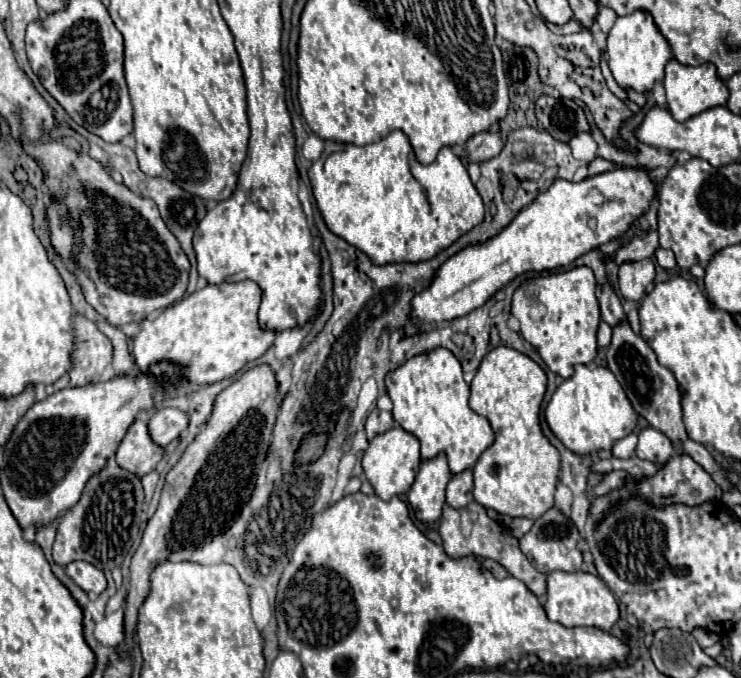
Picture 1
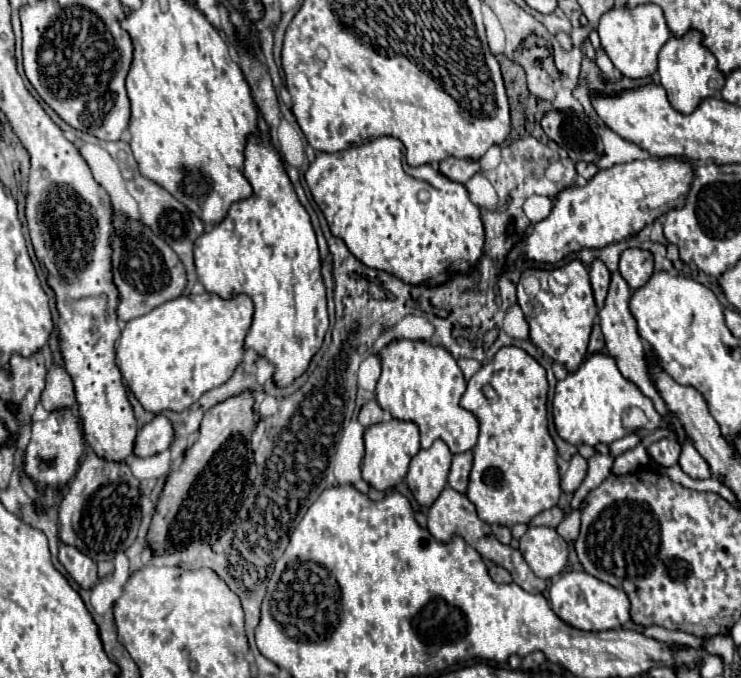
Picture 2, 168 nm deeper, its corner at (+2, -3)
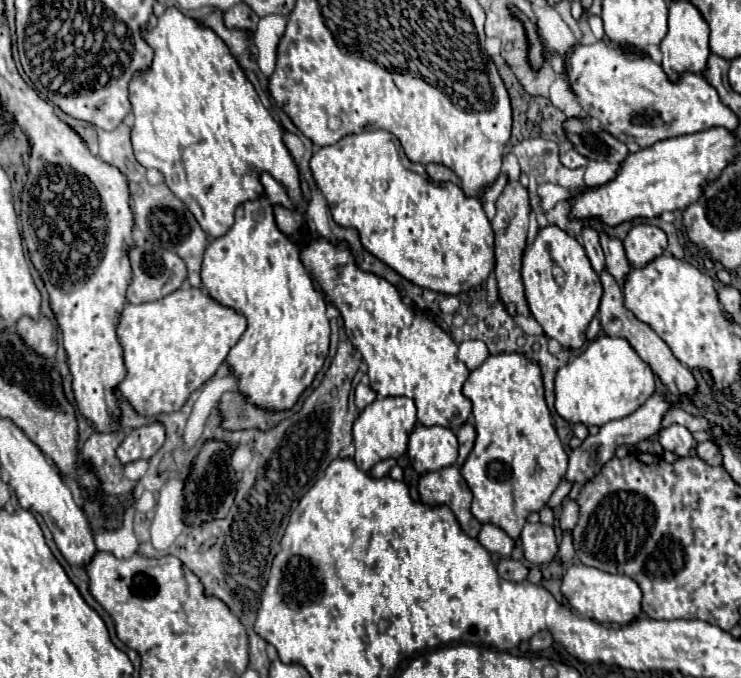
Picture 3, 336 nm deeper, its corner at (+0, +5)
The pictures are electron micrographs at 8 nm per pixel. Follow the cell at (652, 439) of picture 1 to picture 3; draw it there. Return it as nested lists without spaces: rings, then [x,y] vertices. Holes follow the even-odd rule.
[[[670,424],[670,426],[662,428],[658,442],[662,444],[664,450],[674,452],[676,456],[686,456],[690,452],[690,448],[696,444],[696,440],[692,438],[692,432],[680,424]]]

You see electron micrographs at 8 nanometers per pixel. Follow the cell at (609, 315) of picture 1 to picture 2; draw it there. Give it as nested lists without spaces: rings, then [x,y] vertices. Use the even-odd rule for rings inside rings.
[[[594,260],[590,266],[590,282],[592,282],[596,306],[602,308],[606,294],[608,294],[608,288],[610,288],[610,270],[600,260]]]

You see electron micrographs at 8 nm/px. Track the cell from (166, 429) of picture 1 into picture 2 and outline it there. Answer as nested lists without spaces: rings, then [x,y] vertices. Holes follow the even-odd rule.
[[[158,414],[154,416],[154,420],[150,420],[138,430],[136,444],[134,444],[134,456],[140,456],[140,458],[154,456],[166,450],[172,444],[172,440],[174,440],[172,422],[166,416]]]

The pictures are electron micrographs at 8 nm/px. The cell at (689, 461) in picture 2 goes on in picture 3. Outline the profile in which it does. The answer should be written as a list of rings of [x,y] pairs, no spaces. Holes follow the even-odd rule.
[[[700,442],[696,446],[696,452],[706,464],[722,464],[722,452],[714,442]]]

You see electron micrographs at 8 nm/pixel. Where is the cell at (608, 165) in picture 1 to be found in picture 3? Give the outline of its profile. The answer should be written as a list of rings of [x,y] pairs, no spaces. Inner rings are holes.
[[[576,150],[564,152],[564,154],[560,156],[560,162],[562,162],[566,168],[580,168],[580,166],[586,166],[586,164],[588,164],[588,160],[586,160],[582,154],[578,154]]]

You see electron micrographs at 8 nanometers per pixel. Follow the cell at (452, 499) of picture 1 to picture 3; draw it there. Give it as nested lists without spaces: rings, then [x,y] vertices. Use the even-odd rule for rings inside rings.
[[[472,422],[462,424],[462,426],[458,428],[456,436],[458,436],[458,442],[460,442],[460,450],[458,450],[458,466],[462,466],[464,460],[468,458],[468,454],[470,454],[470,450],[472,450],[474,438],[476,438],[476,432],[474,432]]]

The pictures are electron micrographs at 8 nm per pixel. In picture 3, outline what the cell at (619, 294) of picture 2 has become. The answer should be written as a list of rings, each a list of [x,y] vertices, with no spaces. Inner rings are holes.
[[[600,232],[600,244],[606,254],[608,272],[618,280],[618,284],[624,284],[624,276],[630,272],[630,262],[624,254],[622,242],[618,238],[610,238],[606,232]]]

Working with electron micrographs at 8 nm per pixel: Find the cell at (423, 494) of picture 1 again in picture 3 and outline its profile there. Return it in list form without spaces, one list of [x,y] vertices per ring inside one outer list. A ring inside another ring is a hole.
[[[416,424],[408,440],[408,458],[418,474],[452,466],[458,456],[454,430],[444,426]]]

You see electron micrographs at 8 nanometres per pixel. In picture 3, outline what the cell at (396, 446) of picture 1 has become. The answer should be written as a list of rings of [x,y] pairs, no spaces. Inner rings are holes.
[[[406,396],[376,398],[354,420],[354,444],[356,444],[354,462],[356,462],[356,466],[366,472],[366,470],[370,470],[374,464],[378,464],[384,458],[402,456],[406,452],[408,436],[410,436],[414,426],[416,426],[414,400],[410,400]]]

